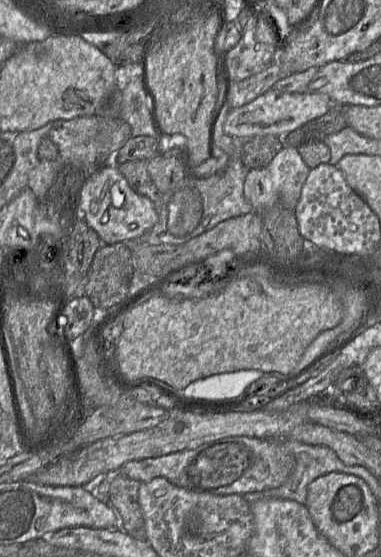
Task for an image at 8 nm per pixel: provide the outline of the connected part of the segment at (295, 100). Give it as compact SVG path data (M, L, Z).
M270 89L242 107L231 109L224 124L224 132L233 138L285 135L323 116L332 108L332 104L332 99L323 93L280 92Z

